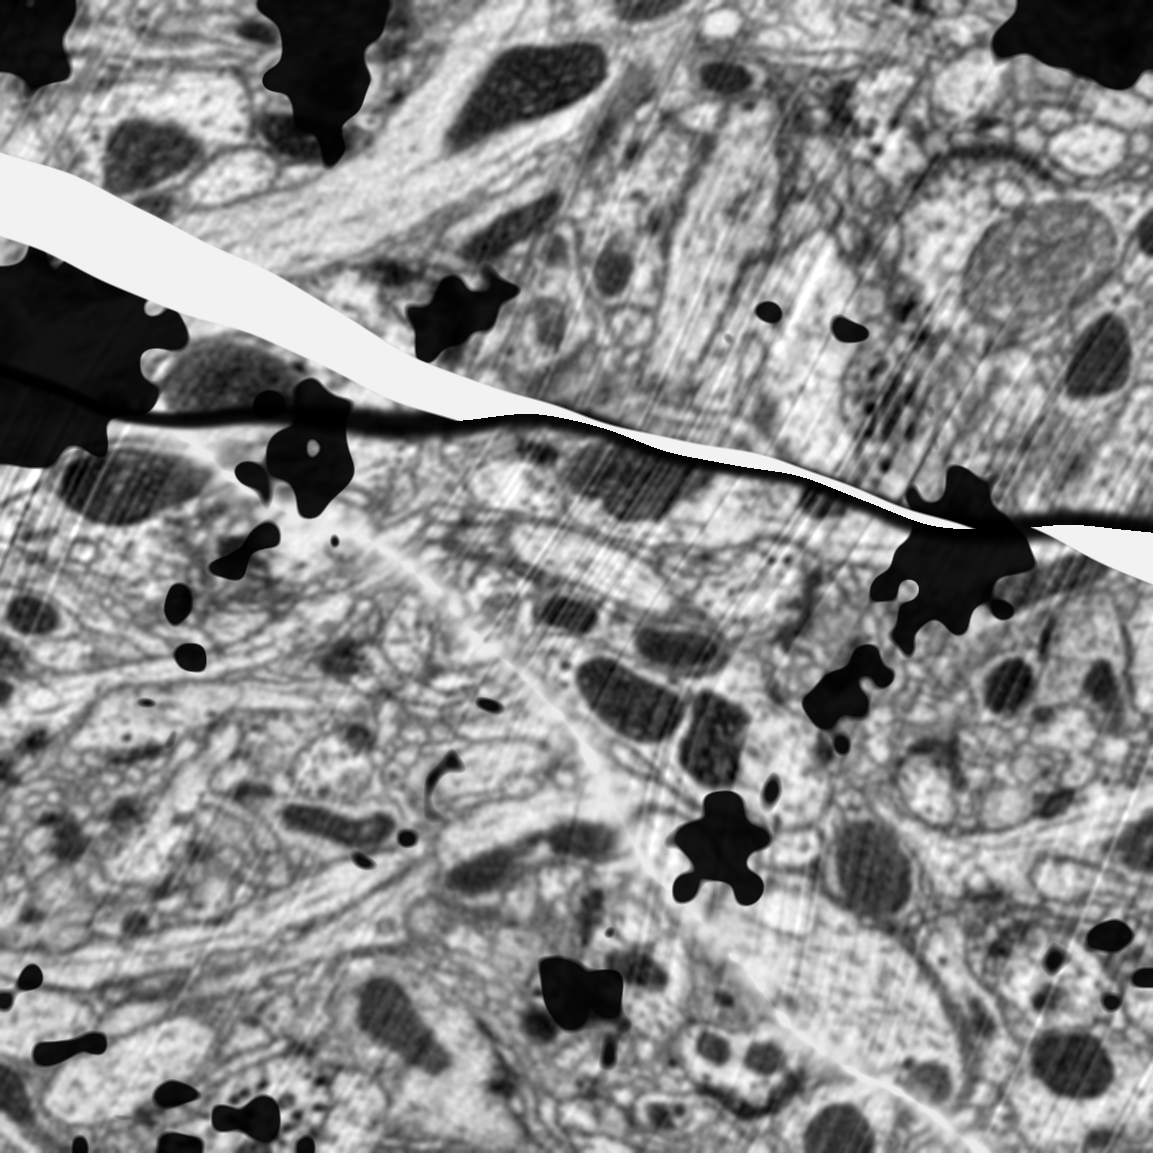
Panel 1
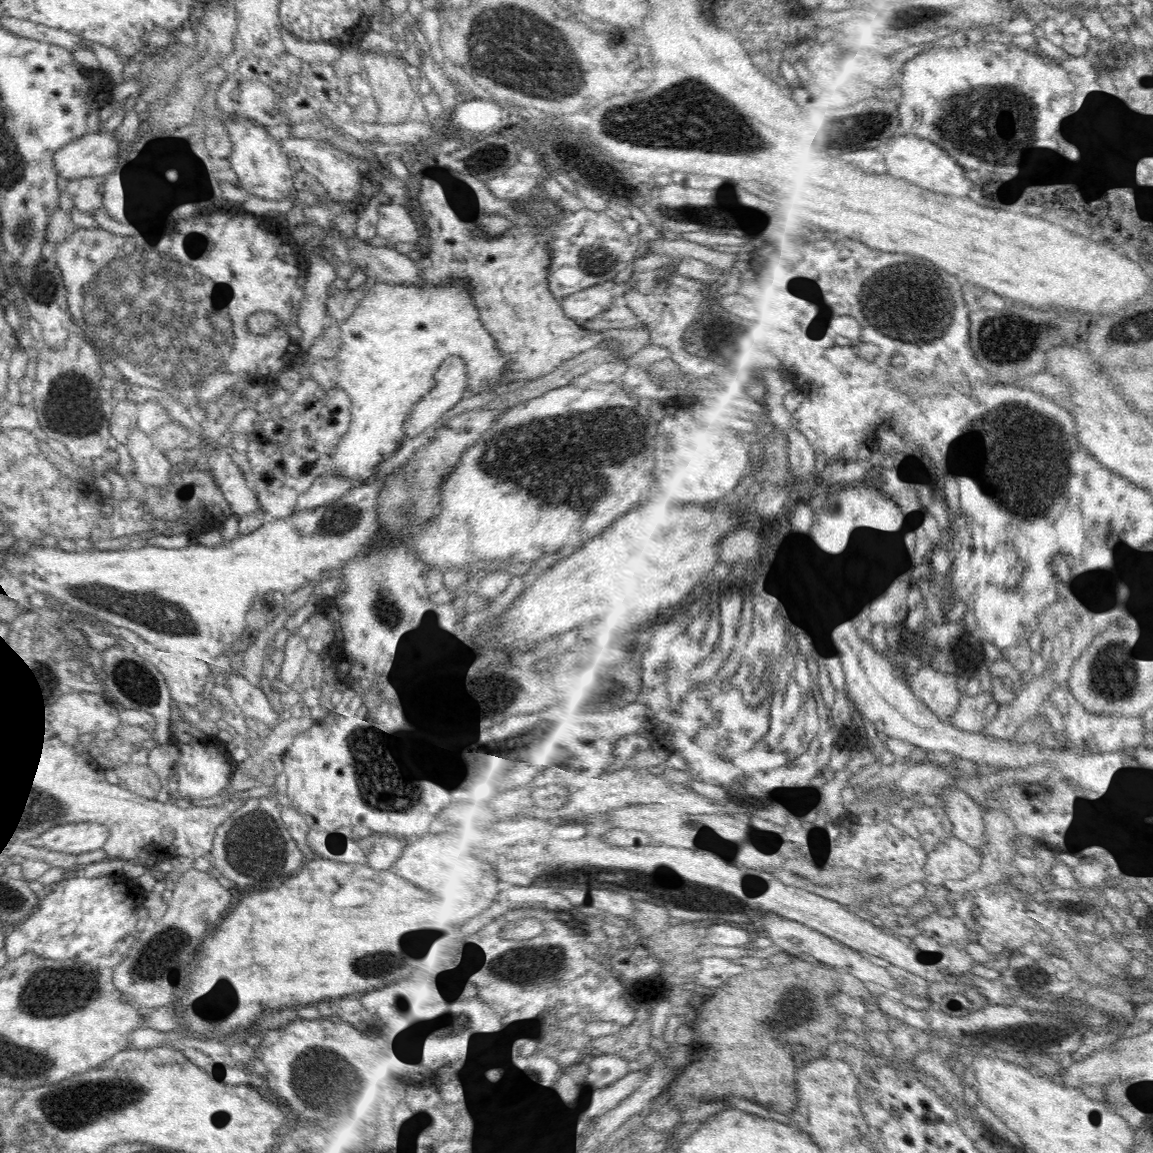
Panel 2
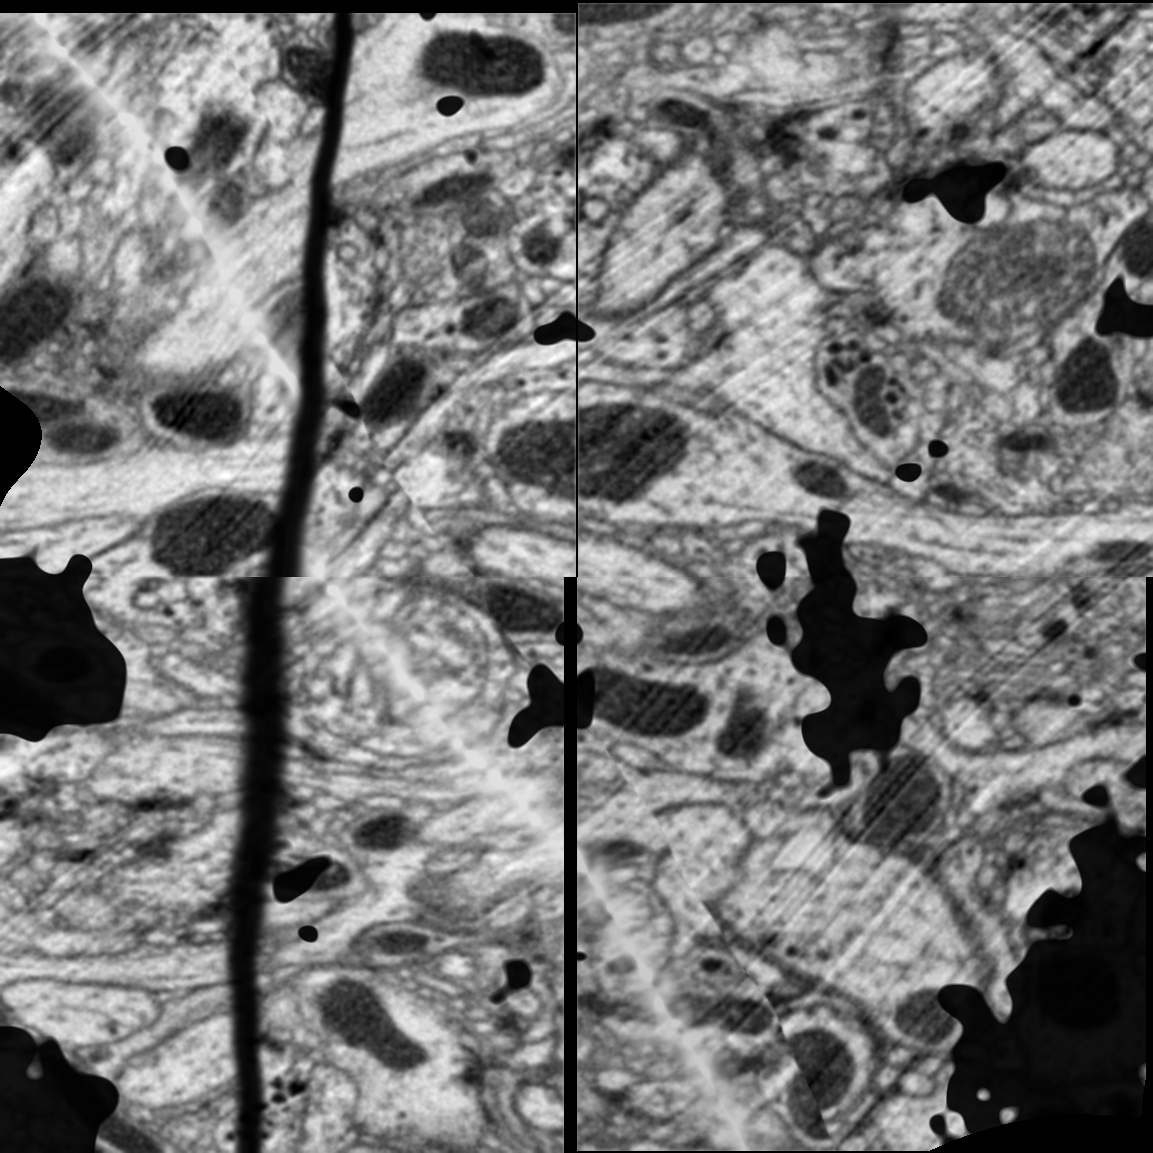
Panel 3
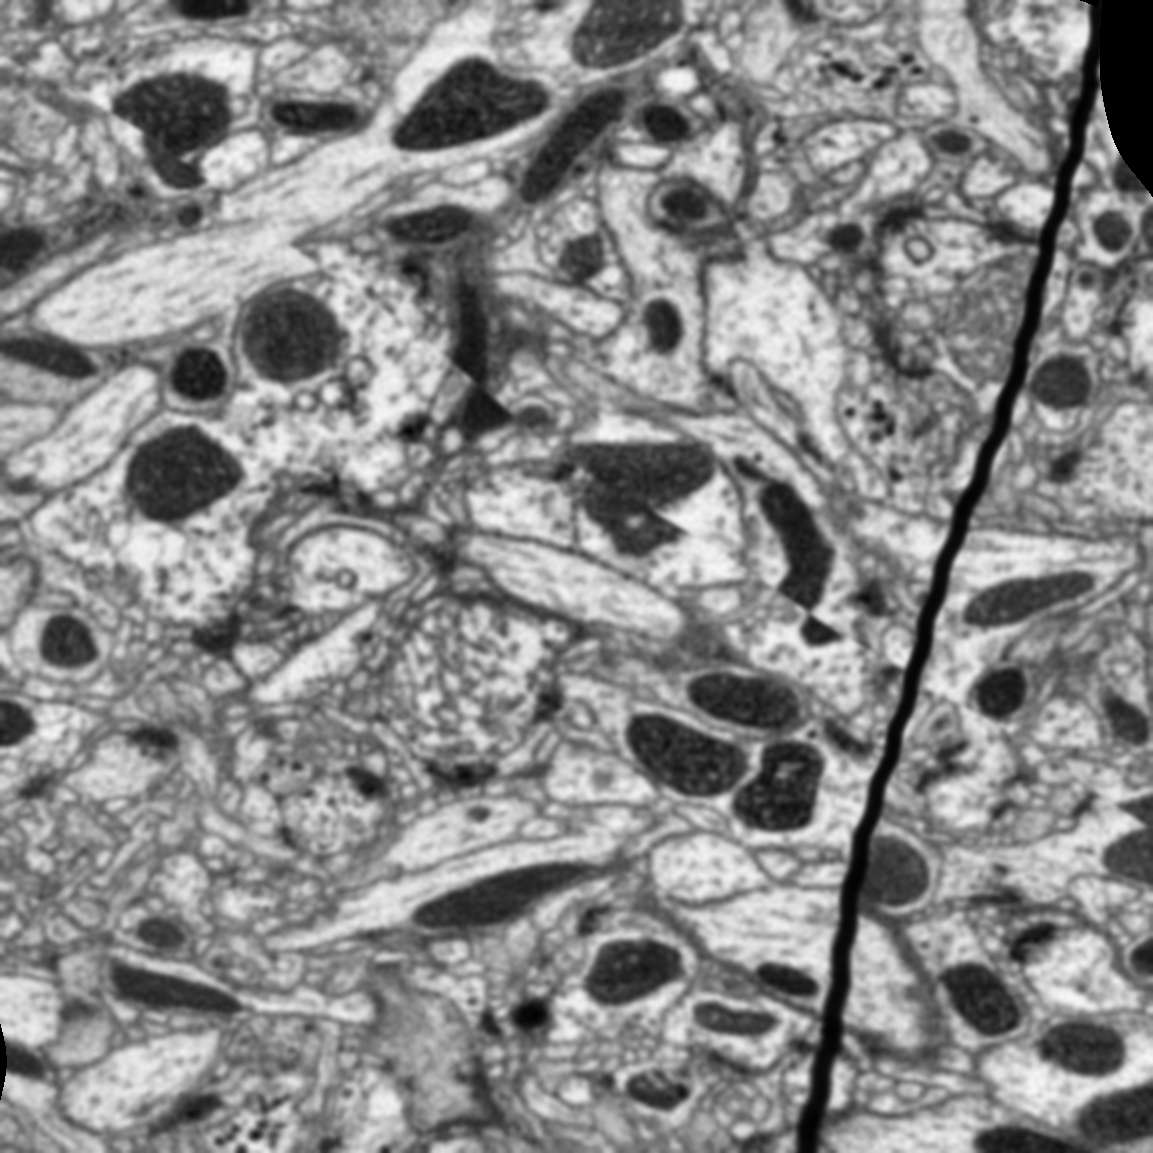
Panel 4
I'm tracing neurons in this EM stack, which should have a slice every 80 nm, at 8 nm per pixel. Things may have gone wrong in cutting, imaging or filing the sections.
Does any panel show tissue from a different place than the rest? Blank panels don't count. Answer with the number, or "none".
none

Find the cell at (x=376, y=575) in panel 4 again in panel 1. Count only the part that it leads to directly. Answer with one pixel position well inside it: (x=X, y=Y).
(x=291, y=548)

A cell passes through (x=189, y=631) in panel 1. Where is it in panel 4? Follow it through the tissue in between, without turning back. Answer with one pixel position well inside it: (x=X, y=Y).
(x=222, y=680)

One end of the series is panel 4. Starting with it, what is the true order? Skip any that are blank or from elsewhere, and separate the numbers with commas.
4, 2, 1, 3

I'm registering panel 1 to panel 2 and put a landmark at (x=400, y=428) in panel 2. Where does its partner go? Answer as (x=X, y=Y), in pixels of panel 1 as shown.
(x=791, y=427)

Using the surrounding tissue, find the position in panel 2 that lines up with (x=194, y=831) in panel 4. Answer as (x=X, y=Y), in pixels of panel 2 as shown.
(x=1018, y=884)

